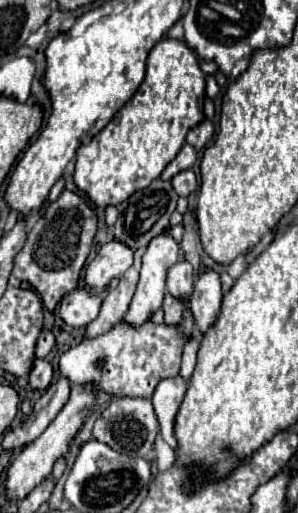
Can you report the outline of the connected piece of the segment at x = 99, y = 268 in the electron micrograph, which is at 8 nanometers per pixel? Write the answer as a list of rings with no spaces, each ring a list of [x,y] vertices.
[[[113,240],[101,246],[95,260],[85,270],[85,288],[93,294],[101,294],[111,288],[113,278],[121,278],[133,264],[133,250]]]

